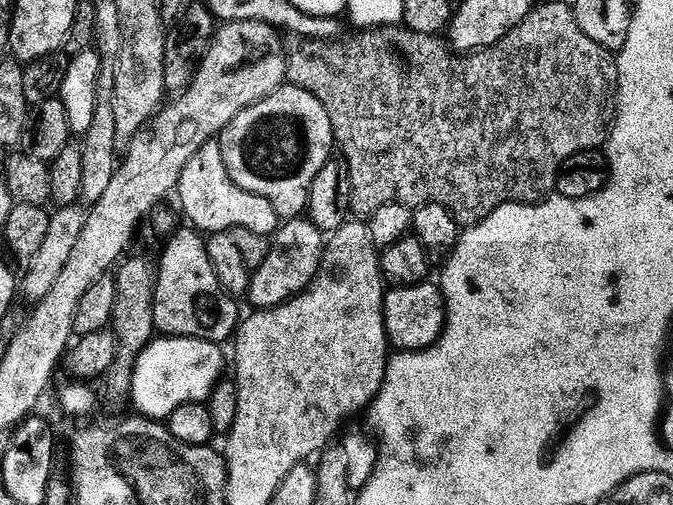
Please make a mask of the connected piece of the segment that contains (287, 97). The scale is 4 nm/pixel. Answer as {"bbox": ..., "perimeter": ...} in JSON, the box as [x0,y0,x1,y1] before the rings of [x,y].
{"bbox":[218,86,334,183],"perimeter":[[[281,86],[269,96],[261,98],[256,104],[250,105],[243,109],[228,125],[224,131],[218,136],[218,143],[222,150],[222,158],[240,158],[238,152],[238,144],[242,138],[254,138],[254,134],[258,134],[258,128],[264,128],[264,124],[274,124],[274,114],[290,114],[296,116],[300,120],[310,120],[308,124],[312,126],[312,156],[306,164],[306,174],[304,178],[313,183],[314,178],[318,174],[318,170],[322,170],[322,166],[326,166],[334,156],[334,145],[332,138],[332,128],[330,126],[330,118],[327,117],[326,110],[312,94],[304,88],[295,86]]]}

